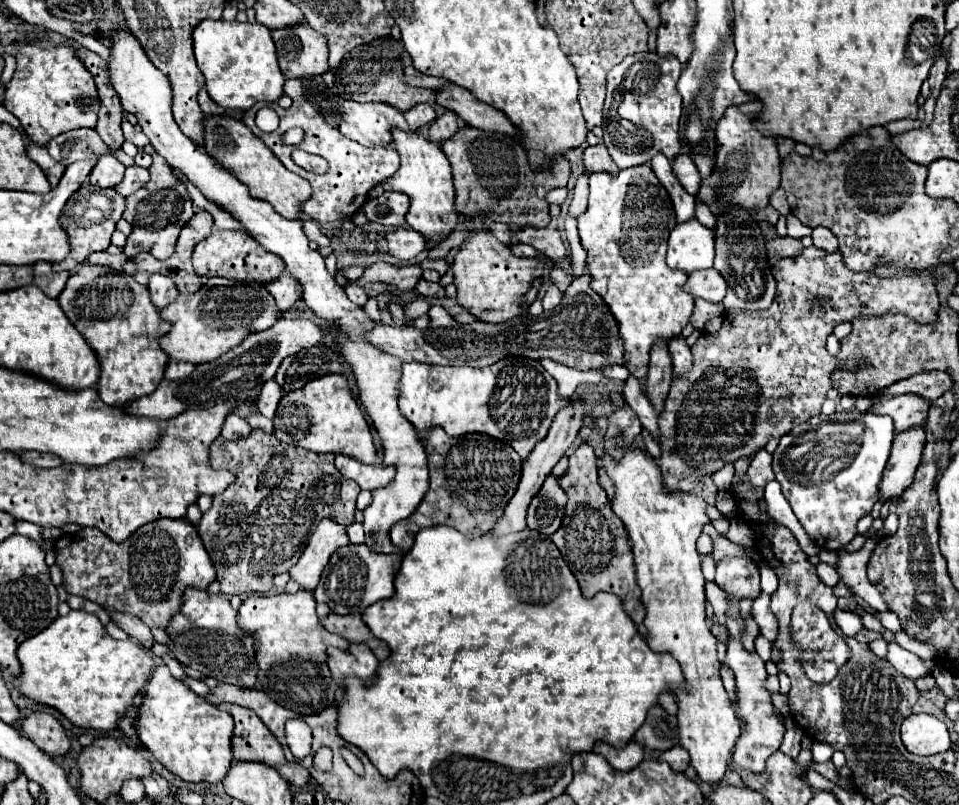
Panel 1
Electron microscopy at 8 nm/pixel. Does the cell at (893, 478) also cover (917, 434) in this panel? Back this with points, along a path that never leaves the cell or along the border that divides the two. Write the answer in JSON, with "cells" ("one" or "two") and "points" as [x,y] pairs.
{"cells":"one","points":[[905,456]]}

